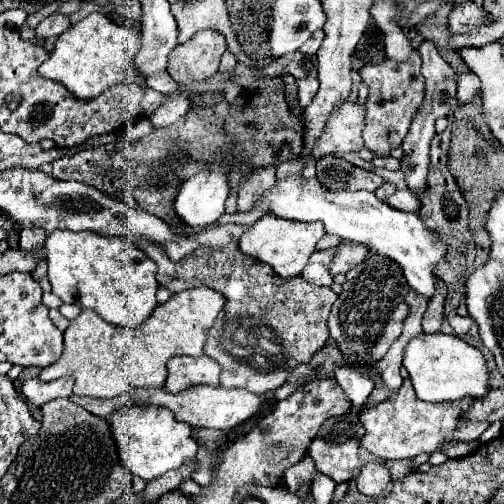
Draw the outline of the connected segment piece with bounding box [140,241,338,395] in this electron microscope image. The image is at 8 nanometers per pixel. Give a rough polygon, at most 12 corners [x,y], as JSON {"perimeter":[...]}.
{"perimeter":[[238,243],[178,263],[140,249],[172,293],[204,285],[226,305],[204,353],[220,385],[284,385],[330,337],[338,295]]}

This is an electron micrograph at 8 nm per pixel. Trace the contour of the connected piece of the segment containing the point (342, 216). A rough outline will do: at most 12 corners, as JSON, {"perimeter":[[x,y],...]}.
{"perimeter":[[316,177],[278,179],[270,213],[394,259],[430,299],[448,245],[416,213]]}

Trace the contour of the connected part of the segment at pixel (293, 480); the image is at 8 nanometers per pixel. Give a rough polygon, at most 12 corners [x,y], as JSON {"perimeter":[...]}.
{"perimeter":[[312,457],[284,471],[284,485],[300,493],[316,475]]}

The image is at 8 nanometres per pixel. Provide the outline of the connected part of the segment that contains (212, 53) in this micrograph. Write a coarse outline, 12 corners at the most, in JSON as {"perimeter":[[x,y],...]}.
{"perimeter":[[216,31],[176,45],[168,73],[178,85],[210,79],[226,51]]}

